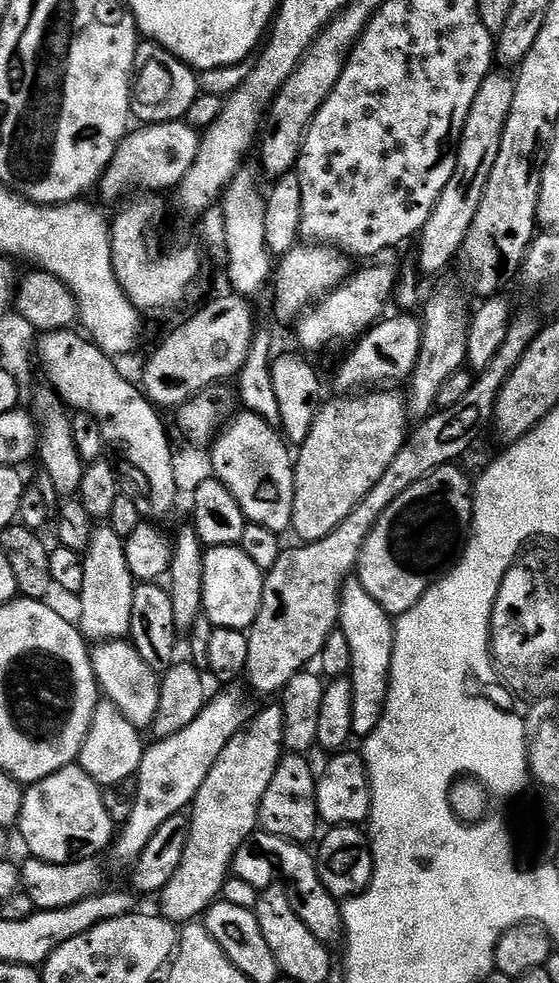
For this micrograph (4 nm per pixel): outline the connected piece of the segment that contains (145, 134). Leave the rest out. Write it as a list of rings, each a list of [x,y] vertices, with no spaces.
[[[181,120],[136,126],[124,136],[120,141],[122,160],[126,160],[126,162],[122,162],[122,168],[128,166],[124,176],[128,180],[129,189],[134,190],[139,184],[145,184],[148,188],[154,187],[155,184],[159,184],[162,188],[168,188],[170,186],[177,187],[181,183],[195,160],[197,146],[201,139],[186,123],[187,121]]]

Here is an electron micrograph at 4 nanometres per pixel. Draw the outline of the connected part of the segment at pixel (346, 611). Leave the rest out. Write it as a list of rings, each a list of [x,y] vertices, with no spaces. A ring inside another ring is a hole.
[[[349,583],[340,594],[338,628],[344,632],[350,650],[352,681],[352,731],[357,737],[369,736],[384,712],[384,695],[388,692],[388,670],[392,657],[394,620],[384,612],[367,587]]]

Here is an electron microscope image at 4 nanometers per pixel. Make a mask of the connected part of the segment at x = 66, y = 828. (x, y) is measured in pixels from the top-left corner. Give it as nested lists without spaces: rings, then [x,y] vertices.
[[[69,766],[62,768],[57,772],[50,774],[39,780],[37,784],[30,784],[24,788],[24,801],[22,802],[22,810],[18,821],[18,829],[20,828],[20,836],[24,839],[24,844],[29,848],[31,855],[37,860],[44,860],[47,864],[66,864],[73,858],[83,857],[85,854],[100,854],[104,847],[111,845],[114,840],[114,828],[112,832],[112,816],[108,813],[108,808],[104,805],[104,796],[101,785],[94,782],[94,778],[90,778],[90,774],[86,774],[79,766]]]

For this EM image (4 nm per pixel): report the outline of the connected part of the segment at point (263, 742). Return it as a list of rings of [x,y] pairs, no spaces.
[[[283,707],[264,708],[253,720],[251,717],[224,747],[222,754],[218,754],[206,780],[192,799],[192,817],[188,820],[180,865],[158,892],[158,912],[165,920],[171,920],[177,926],[195,921],[203,917],[223,893],[238,846],[257,831],[262,794],[266,792],[270,778],[274,778],[283,743]]]

